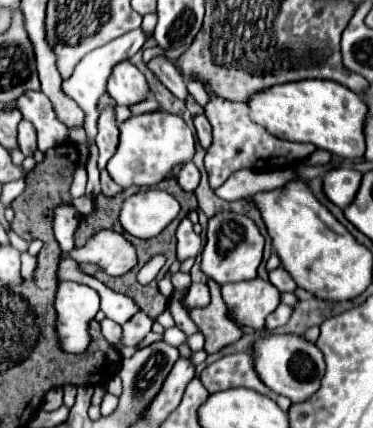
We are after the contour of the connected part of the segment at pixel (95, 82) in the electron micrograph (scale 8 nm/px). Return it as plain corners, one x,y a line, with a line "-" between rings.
135,29
135,31
131,31
131,33
125,33
123,37
117,37
117,39
113,39
111,43
107,43
107,45
103,45
103,47
99,47
99,49
87,53
87,55
77,63
73,75
63,81
61,91
63,91
67,97
71,97
71,99
87,113
85,131
87,131
87,135
89,135
89,143
95,139
95,133
97,133
97,117
99,117
97,99
107,93
107,79
109,79
113,67
115,67
117,63
121,63
121,61
131,59
131,57
143,47
143,43
145,43
145,35
143,35
141,29

